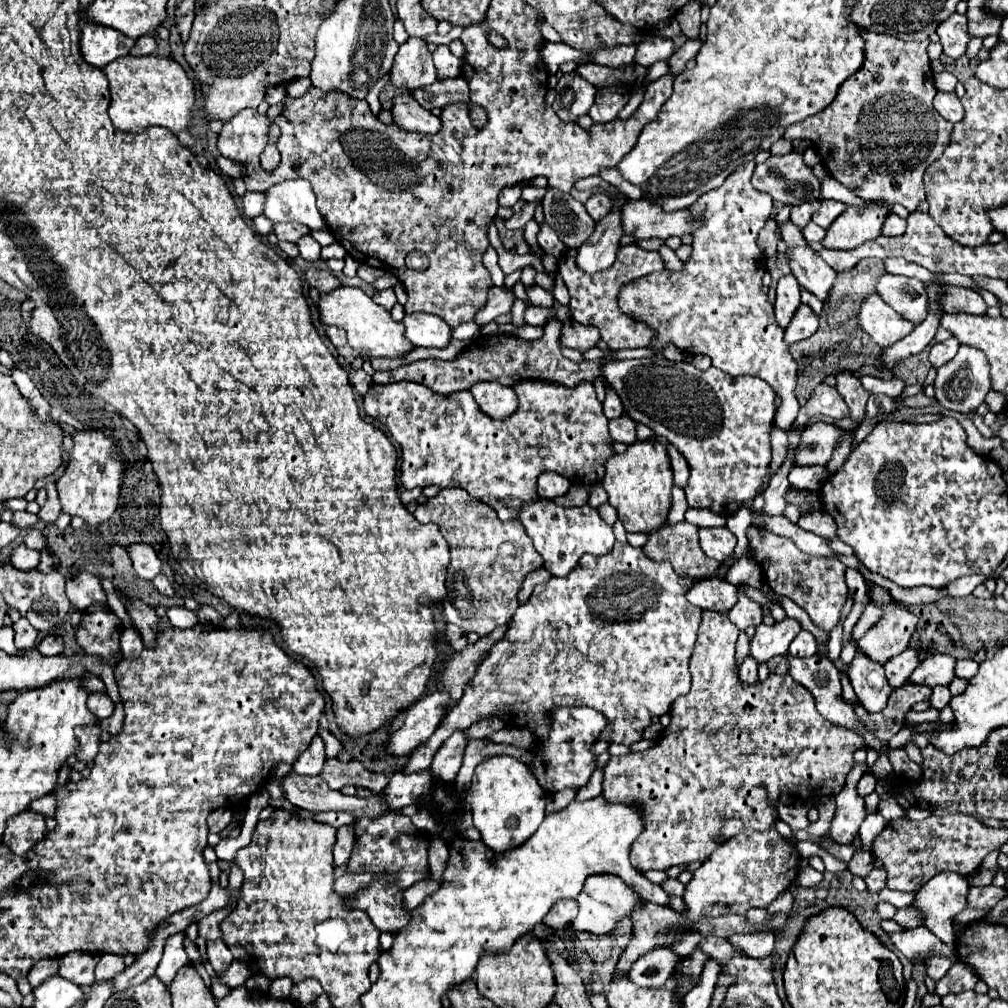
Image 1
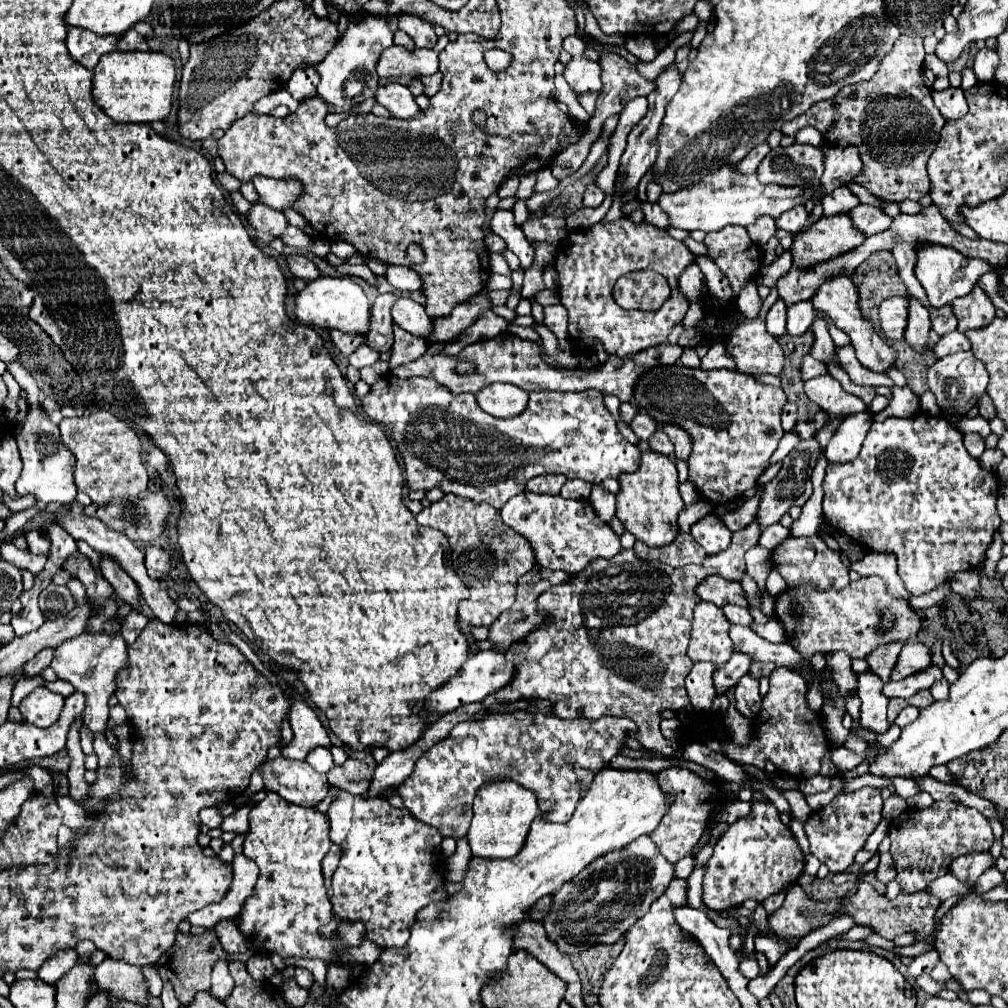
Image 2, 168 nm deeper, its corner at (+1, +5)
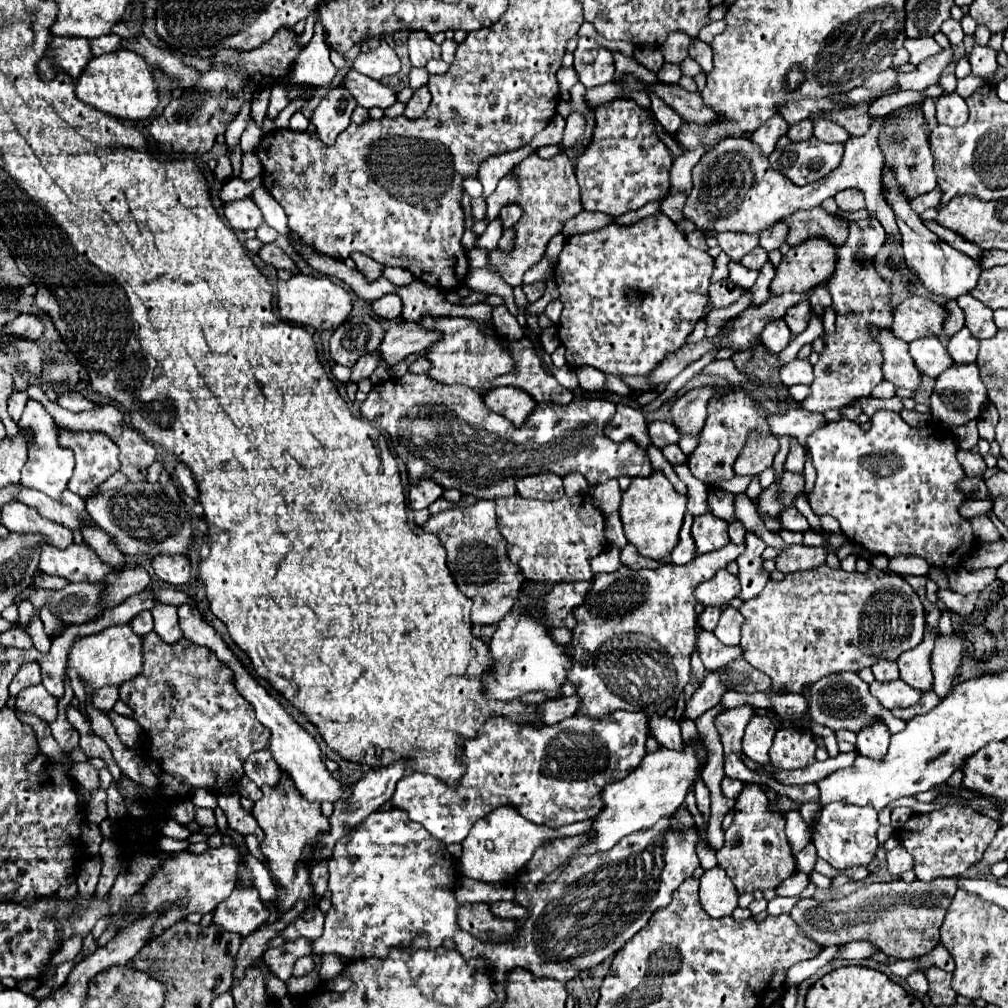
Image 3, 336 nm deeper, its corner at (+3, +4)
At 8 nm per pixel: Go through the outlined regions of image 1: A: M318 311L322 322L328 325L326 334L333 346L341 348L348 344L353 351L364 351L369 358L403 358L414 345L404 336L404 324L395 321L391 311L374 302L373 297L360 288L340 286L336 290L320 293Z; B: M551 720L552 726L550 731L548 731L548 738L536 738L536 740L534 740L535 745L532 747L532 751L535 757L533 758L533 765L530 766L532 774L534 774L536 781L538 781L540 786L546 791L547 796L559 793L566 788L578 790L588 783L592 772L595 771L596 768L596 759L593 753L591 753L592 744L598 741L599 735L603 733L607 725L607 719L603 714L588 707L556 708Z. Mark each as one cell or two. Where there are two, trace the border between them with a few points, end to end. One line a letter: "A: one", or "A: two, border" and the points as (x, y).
A: two, border (328, 325), (333, 324), (339, 327), (345, 333), (347, 343)
B: one

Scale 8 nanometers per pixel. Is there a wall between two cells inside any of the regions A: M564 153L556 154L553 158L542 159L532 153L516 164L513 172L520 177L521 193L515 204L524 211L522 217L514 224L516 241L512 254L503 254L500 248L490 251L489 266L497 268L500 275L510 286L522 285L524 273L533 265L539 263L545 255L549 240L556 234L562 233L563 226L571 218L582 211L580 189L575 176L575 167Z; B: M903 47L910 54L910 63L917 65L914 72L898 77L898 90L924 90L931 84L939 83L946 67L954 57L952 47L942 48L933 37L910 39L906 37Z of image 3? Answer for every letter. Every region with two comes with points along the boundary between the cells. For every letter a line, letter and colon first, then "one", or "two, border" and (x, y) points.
A: one
B: two, border (943, 48), (938, 53), (930, 55), (916, 64)

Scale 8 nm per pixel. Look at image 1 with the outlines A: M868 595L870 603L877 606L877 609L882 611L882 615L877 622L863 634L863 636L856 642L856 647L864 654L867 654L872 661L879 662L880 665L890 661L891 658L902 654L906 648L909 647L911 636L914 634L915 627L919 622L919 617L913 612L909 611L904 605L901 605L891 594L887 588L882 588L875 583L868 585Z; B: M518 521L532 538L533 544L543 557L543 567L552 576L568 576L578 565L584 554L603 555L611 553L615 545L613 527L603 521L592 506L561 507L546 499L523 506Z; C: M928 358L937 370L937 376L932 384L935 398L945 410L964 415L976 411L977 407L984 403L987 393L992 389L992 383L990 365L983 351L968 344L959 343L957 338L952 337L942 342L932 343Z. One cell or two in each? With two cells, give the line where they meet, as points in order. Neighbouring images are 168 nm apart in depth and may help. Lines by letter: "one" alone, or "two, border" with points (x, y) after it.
A: one
B: one
C: two, border (960, 343), (955, 355), (936, 368)

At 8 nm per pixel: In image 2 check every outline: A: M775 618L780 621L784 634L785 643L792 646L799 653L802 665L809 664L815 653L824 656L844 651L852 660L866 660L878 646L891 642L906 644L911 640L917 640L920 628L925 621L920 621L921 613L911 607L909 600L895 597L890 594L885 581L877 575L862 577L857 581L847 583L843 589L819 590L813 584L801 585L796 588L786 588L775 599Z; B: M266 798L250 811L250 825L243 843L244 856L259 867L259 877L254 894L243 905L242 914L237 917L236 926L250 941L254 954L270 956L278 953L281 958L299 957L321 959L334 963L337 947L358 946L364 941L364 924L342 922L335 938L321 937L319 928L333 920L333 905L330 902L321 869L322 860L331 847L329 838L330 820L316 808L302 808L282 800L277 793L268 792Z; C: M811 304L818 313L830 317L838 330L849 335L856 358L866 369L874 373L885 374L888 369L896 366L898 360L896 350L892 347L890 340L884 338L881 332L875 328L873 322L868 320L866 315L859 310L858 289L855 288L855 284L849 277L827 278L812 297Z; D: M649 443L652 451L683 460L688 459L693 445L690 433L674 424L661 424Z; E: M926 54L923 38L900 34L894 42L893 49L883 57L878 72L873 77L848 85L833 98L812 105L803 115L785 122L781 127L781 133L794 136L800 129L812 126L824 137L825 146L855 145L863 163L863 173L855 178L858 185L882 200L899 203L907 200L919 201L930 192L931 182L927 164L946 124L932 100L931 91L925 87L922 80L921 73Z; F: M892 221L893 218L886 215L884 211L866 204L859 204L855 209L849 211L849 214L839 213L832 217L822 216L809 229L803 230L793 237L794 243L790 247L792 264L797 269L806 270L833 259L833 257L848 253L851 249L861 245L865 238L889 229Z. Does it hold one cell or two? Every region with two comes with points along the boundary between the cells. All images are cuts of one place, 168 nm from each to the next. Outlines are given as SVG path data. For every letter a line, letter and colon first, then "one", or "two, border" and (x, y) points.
A: one
B: one
C: one
D: two, border (660, 428), (671, 441), (675, 457)
E: one
F: two, border (849, 214), (851, 223), (864, 238)

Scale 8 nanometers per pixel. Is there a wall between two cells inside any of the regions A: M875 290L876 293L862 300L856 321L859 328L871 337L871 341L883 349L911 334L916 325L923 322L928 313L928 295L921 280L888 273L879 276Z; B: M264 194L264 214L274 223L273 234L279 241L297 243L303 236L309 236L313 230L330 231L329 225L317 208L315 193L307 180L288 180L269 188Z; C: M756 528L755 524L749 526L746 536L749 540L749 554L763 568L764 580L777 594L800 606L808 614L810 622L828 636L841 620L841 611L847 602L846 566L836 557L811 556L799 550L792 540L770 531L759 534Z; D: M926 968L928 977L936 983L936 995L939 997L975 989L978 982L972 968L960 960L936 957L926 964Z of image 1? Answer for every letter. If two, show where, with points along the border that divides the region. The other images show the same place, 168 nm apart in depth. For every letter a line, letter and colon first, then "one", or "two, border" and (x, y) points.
A: two, border (875, 293), (895, 310), (915, 325)
B: two, border (274, 223), (282, 221), (302, 222), (311, 230)
C: one
D: two, border (954, 961), (946, 972), (936, 983)

